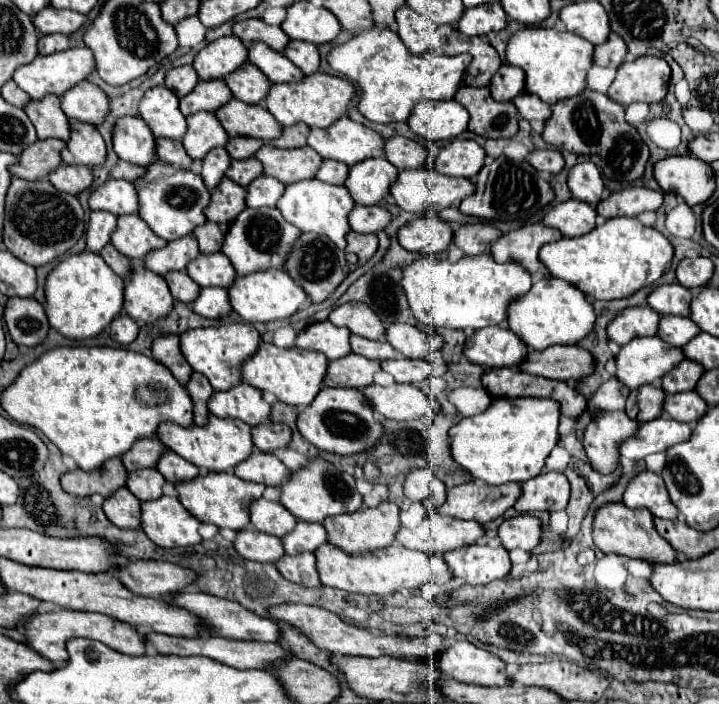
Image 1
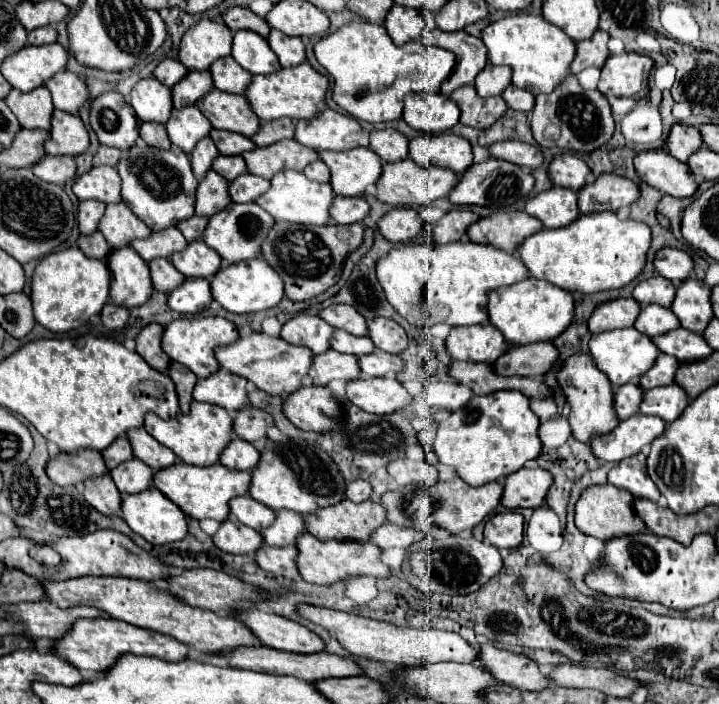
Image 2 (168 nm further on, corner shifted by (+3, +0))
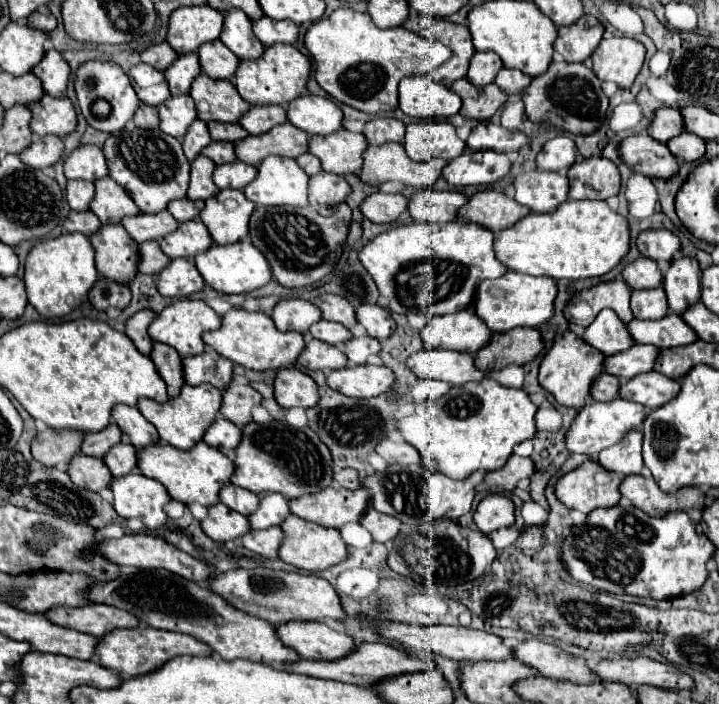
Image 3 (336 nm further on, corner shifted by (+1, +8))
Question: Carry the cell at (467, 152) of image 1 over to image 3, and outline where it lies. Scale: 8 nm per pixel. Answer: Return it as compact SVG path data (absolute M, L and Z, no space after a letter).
M410 123L406 125L404 149L406 155L414 161L430 161L430 159L454 159L462 155L466 143L458 139L456 129L450 123Z

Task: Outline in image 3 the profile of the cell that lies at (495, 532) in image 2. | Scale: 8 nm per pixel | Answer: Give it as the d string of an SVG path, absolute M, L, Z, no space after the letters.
M488 495L474 511L474 523L482 533L496 531L514 523L514 503L504 495Z

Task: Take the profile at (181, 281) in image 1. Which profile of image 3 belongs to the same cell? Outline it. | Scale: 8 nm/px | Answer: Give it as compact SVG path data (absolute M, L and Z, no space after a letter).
M156 241L140 243L138 251L140 251L140 261L138 261L138 271L140 273L156 275L158 271L162 271L170 263L170 257L166 257L162 253L162 249L160 249L160 245Z

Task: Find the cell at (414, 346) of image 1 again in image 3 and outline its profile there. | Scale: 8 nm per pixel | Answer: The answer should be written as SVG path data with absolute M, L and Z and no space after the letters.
M362 303L362 307L356 307L356 321L366 329L370 337L376 337L376 339L386 339L396 329L396 323L390 311L380 305Z

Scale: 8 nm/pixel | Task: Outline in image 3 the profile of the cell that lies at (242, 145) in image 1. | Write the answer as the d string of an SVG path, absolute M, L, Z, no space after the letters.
M210 121L208 123L210 135L214 141L238 141L244 139L248 135L246 129L242 129L238 123L218 123L218 121Z

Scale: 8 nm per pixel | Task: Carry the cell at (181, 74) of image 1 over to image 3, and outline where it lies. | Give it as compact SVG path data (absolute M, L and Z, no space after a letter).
M154 43L154 45L148 45L142 53L140 53L142 61L152 65L154 69L158 71L164 71L176 57L178 53L168 45L168 43Z

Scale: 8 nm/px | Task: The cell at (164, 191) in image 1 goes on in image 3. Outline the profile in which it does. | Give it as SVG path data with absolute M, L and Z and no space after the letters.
M122 129L104 141L102 151L108 165L108 175L128 191L142 213L158 213L166 209L172 199L186 197L190 163L184 157L182 145L176 137L170 137L160 129Z

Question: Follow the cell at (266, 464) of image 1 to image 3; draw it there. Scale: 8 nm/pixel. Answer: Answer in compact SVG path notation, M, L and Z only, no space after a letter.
M218 415L218 419L214 419L214 423L206 429L206 435L202 437L202 441L208 443L210 447L220 449L230 459L234 459L234 449L238 447L240 437L242 437L240 429L234 423L226 421L222 415Z

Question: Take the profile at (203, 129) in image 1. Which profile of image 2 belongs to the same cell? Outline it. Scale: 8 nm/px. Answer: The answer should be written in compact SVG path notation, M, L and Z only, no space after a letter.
M190 105L180 111L172 111L172 117L166 123L166 131L174 145L178 145L184 153L192 153L196 143L210 135L212 125L196 105Z

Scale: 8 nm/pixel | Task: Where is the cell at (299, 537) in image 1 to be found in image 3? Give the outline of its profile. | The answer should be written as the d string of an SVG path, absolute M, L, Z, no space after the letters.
M274 493L274 495L260 495L260 505L254 515L248 515L252 529L268 529L274 525L280 525L286 515L290 515L288 499Z

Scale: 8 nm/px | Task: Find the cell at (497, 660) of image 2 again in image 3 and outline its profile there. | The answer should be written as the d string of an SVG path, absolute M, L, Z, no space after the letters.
M540 639L520 643L514 649L514 655L550 679L562 679L572 683L594 683L598 679L594 671L586 665L586 659L574 657L572 653Z

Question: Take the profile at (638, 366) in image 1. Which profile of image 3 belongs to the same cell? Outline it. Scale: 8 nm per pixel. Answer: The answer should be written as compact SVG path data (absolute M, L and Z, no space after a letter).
M610 309L600 311L596 319L586 327L584 341L604 355L614 355L634 345L634 339L630 337L626 325Z

